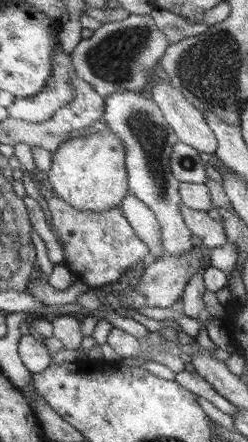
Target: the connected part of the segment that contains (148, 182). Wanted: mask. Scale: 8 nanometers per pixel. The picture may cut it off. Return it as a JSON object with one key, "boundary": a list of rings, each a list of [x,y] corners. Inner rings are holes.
{"boundary":[[[123,91],[105,98],[105,111],[102,115],[107,125],[117,138],[121,138],[125,146],[125,167],[128,168],[129,193],[145,203],[161,226],[161,243],[165,245],[165,252],[173,257],[185,255],[193,249],[191,243],[191,229],[185,223],[181,205],[180,180],[173,175],[171,157],[179,136],[173,131],[172,125],[164,117],[164,112],[150,99],[135,93],[135,91]]]}

